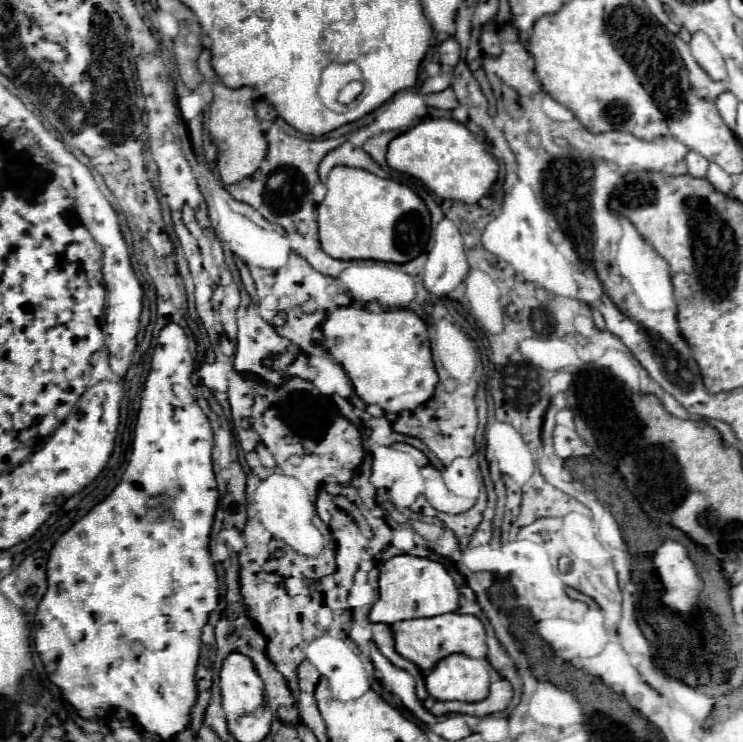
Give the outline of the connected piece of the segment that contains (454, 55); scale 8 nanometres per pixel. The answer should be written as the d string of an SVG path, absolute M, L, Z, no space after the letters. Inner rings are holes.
M449 37L445 43L441 43L441 47L439 47L439 55L441 55L441 65L443 67L449 67L449 69L453 69L457 63L459 63L459 43L453 39L453 37Z

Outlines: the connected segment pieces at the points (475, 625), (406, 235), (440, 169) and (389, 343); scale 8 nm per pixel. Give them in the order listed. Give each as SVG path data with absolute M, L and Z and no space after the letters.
M445 613L427 619L407 619L391 625L395 635L395 649L401 657L413 661L419 669L429 671L433 669L443 657L453 653L463 653L467 657L483 659L487 655L487 641L485 641L485 627L475 615L461 615L461 613Z
M341 165L327 177L327 195L319 205L317 221L321 249L333 259L407 263L423 253L431 233L429 209L413 189L365 169Z
M427 117L413 129L395 137L389 143L387 163L393 169L423 181L441 199L463 201L469 205L479 203L499 175L499 163L489 151L489 143L477 141L477 137L463 123L453 119Z
M337 307L335 311L329 313L327 321L323 323L323 333L325 333L325 349L345 369L347 377L355 387L355 393L365 403L375 403L385 413L401 413L401 411L413 411L415 407L431 399L439 377L431 359L427 325L413 311L397 309L397 311L371 313L367 309L357 307Z

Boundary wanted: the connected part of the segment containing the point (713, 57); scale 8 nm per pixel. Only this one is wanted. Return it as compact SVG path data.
M695 31L691 35L689 47L691 47L691 53L697 59L697 63L711 75L711 79L719 81L719 79L723 79L727 75L721 53L717 51L713 41L703 31Z

